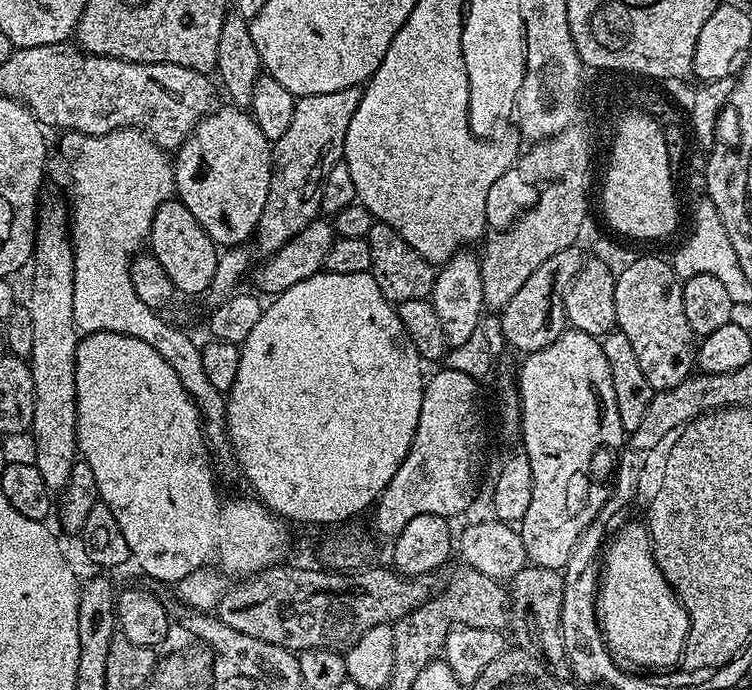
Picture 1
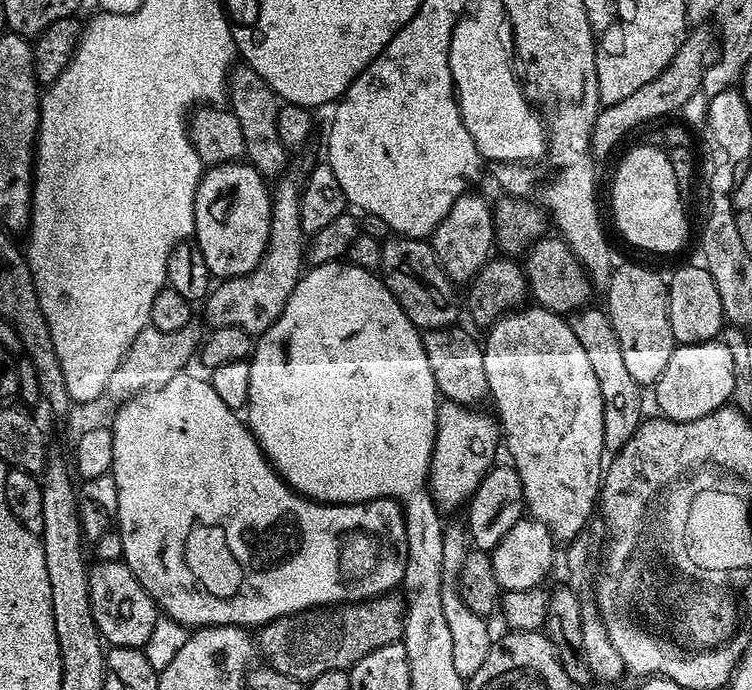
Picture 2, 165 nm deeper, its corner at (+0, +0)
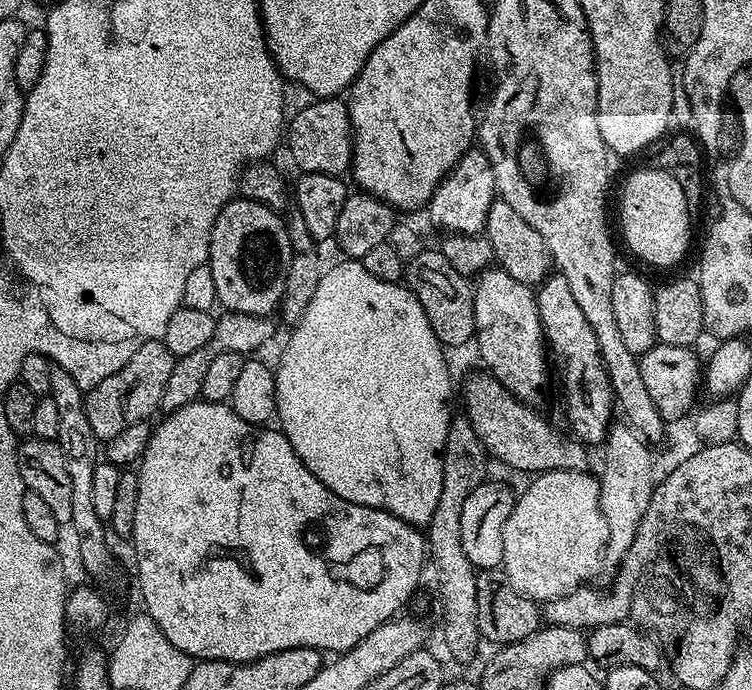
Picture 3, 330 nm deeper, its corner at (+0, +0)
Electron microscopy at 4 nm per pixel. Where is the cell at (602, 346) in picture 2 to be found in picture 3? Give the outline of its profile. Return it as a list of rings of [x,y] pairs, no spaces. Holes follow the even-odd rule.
[[[548,276],[535,289],[534,295],[540,321],[544,326],[544,339],[551,363],[555,371],[556,368],[560,371],[560,384],[564,387],[564,400],[568,403],[564,408],[565,414],[568,415],[567,427],[571,435],[586,446],[603,445],[608,439],[608,430],[614,423],[614,397],[612,383],[598,346],[598,338],[594,338],[594,330],[590,330],[590,322],[586,322],[586,317],[582,314],[582,309],[578,306],[564,276]]]

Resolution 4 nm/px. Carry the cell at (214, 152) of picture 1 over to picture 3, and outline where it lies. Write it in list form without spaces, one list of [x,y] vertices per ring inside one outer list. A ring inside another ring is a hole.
[[[243,198],[232,199],[220,211],[210,234],[208,265],[214,274],[219,307],[247,316],[268,316],[280,306],[290,266],[288,225],[281,213]]]

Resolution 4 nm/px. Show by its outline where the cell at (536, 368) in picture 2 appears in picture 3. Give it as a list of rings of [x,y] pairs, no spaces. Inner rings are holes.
[[[493,266],[480,273],[472,297],[476,323],[474,348],[480,351],[484,359],[483,367],[521,401],[531,401],[531,396],[543,390],[548,380],[548,368],[550,372],[544,326],[540,321],[533,289],[515,281],[499,266]]]

